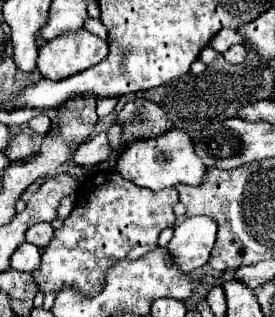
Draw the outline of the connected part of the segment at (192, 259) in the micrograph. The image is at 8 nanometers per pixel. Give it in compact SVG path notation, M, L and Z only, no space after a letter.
M186 217L184 223L180 223L174 229L174 237L168 241L166 249L174 255L174 259L178 261L180 269L184 269L184 273L192 273L198 267L206 265L210 259L210 251L214 247L214 239L216 239L216 221L212 221L210 217Z

